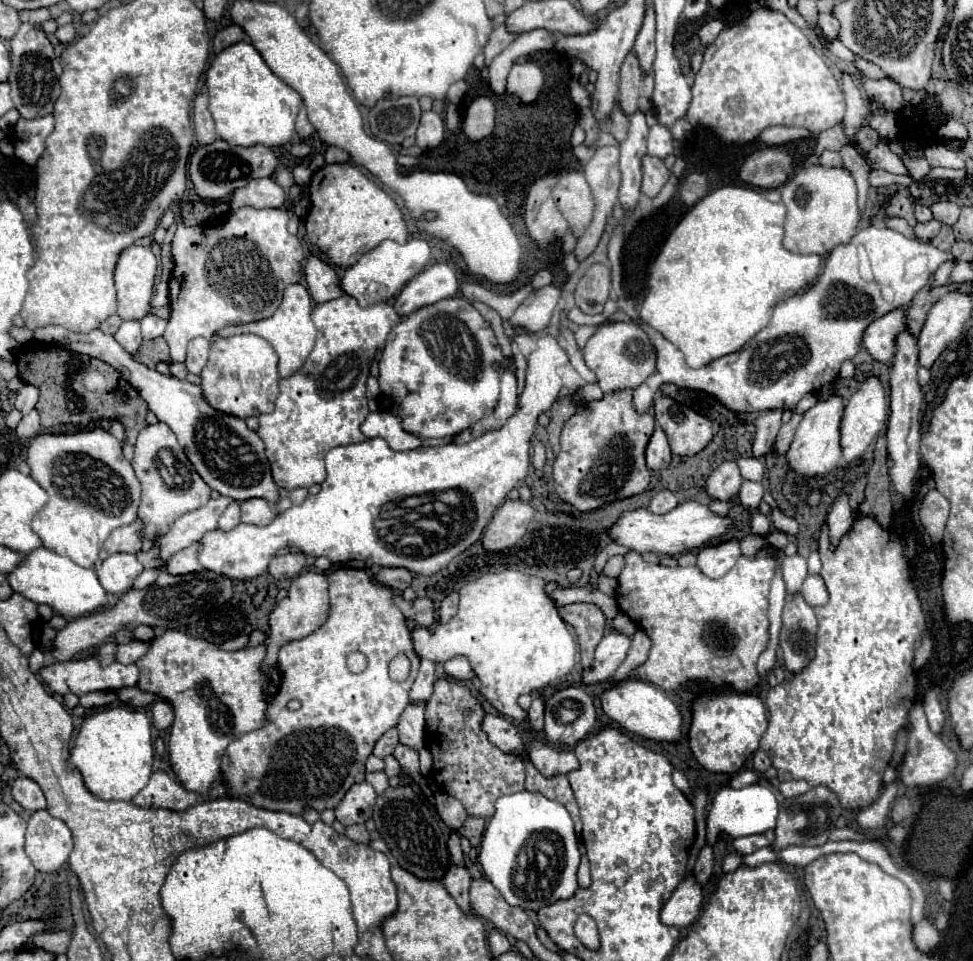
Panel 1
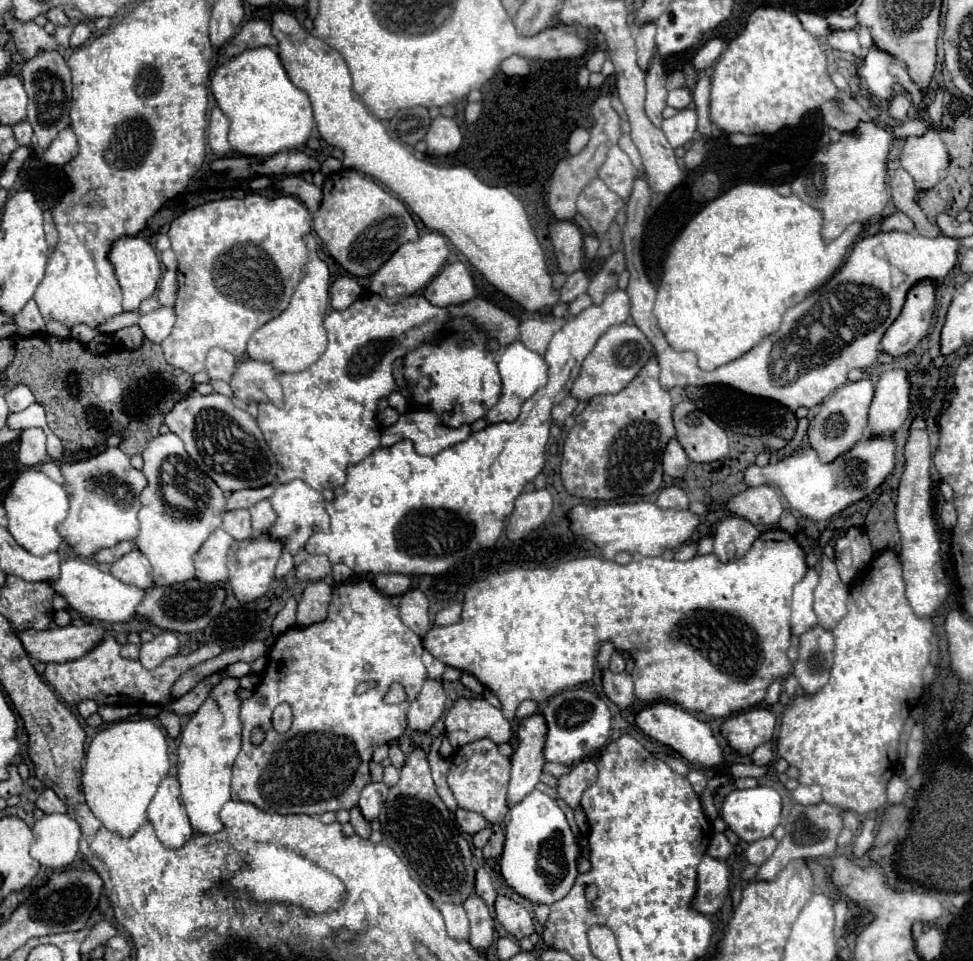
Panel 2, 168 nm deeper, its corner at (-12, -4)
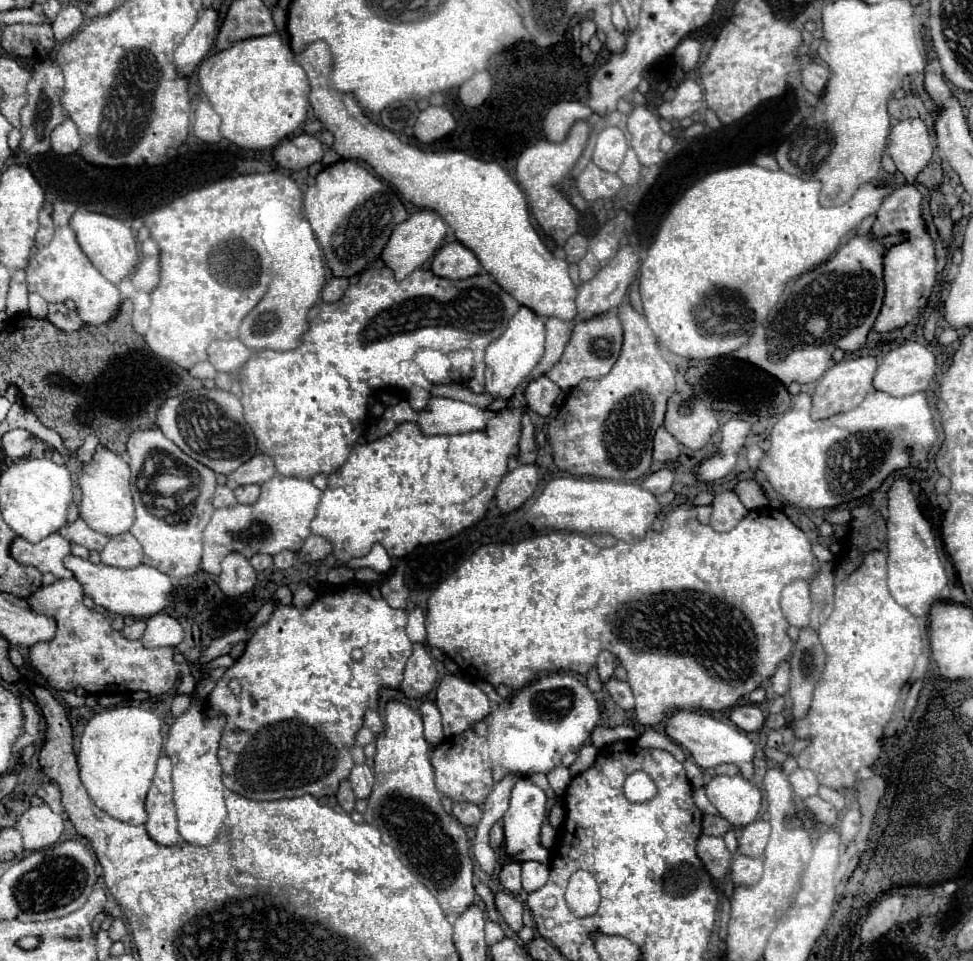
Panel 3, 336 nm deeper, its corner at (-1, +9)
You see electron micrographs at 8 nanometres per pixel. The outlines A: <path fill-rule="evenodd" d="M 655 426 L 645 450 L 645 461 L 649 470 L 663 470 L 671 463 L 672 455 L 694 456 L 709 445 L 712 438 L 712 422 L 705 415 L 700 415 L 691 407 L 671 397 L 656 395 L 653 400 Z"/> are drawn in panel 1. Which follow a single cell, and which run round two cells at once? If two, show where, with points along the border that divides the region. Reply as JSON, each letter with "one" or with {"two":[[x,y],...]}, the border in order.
{"A":{"two":[[656,422],[665,434],[669,449],[673,454]]}}

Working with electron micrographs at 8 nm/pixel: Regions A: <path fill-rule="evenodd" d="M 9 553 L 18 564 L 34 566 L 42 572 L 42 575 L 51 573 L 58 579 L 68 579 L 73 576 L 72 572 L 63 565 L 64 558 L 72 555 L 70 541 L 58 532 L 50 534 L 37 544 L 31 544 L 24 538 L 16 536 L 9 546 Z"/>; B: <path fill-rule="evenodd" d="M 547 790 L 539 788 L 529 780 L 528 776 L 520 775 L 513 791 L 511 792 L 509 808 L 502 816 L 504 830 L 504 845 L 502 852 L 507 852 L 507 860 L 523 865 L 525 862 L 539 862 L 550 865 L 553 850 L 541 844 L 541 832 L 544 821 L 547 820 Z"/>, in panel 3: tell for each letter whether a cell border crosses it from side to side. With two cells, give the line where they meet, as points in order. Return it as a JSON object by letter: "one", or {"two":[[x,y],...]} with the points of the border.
{"A":"one","B":"one"}

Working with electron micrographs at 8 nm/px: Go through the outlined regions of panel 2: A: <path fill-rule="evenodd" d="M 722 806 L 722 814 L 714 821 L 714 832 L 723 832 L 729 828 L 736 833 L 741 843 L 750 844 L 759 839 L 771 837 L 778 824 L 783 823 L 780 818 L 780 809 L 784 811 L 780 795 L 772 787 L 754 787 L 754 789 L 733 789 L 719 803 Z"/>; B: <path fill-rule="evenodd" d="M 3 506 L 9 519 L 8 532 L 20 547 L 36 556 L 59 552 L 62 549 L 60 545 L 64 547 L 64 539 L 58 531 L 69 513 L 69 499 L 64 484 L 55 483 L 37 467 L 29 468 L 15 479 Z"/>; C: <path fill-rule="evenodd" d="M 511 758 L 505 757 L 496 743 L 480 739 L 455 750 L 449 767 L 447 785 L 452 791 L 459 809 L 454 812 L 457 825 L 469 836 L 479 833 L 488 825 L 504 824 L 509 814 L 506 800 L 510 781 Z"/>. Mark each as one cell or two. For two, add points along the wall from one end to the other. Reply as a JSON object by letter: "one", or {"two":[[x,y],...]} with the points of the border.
{"A":"one","B":"one","C":{"two":[[459,808],[479,812],[488,821]]}}

